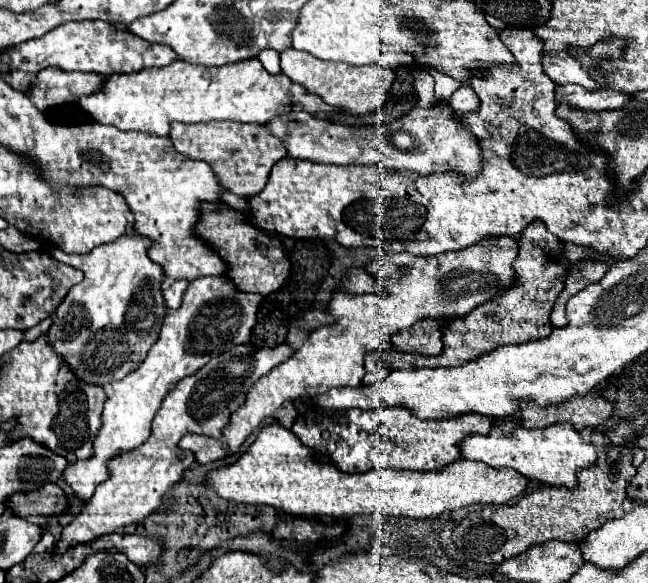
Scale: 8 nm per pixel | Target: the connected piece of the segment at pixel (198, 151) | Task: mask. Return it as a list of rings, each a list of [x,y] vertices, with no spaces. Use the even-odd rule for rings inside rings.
[[[207,121],[207,123],[173,123],[169,133],[175,149],[191,159],[205,161],[221,187],[235,195],[249,197],[259,193],[269,177],[271,167],[287,157],[287,147],[265,125],[259,123],[233,123],[233,121]]]

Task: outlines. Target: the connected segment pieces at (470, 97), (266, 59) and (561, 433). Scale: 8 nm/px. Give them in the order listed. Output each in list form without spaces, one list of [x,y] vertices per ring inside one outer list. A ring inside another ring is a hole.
[[[459,87],[451,99],[449,99],[449,105],[455,109],[455,111],[461,111],[461,113],[467,113],[467,111],[477,111],[481,101],[477,97],[477,93],[471,89],[471,87]]]
[[[265,49],[261,51],[257,58],[261,61],[265,71],[269,71],[271,75],[281,73],[280,68],[280,53],[273,49]]]
[[[517,423],[511,435],[505,435],[497,425],[493,425],[487,437],[483,435],[467,437],[461,445],[461,455],[465,459],[481,461],[495,469],[511,467],[535,483],[565,485],[573,489],[577,485],[577,473],[581,469],[593,467],[599,451],[591,443],[585,443],[579,431],[569,423],[549,425],[545,429],[523,429]]]

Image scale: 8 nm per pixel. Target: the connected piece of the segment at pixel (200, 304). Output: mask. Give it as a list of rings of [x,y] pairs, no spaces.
[[[201,277],[189,283],[181,307],[177,311],[167,311],[159,341],[151,345],[143,365],[121,381],[111,383],[103,409],[103,425],[93,441],[93,457],[89,461],[69,463],[63,471],[63,481],[73,489],[73,495],[81,503],[89,501],[95,487],[109,477],[109,459],[117,457],[123,451],[131,451],[149,439],[151,421],[163,397],[183,377],[189,377],[203,369],[203,365],[209,361],[207,357],[229,351],[225,347],[249,341],[261,301],[261,295],[235,291],[235,285],[225,277]]]

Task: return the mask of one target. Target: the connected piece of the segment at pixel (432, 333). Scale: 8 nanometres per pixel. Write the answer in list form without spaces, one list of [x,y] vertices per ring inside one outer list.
[[[449,319],[441,321],[419,321],[413,327],[393,335],[391,343],[395,351],[409,351],[421,355],[439,355],[443,353],[443,327]]]

